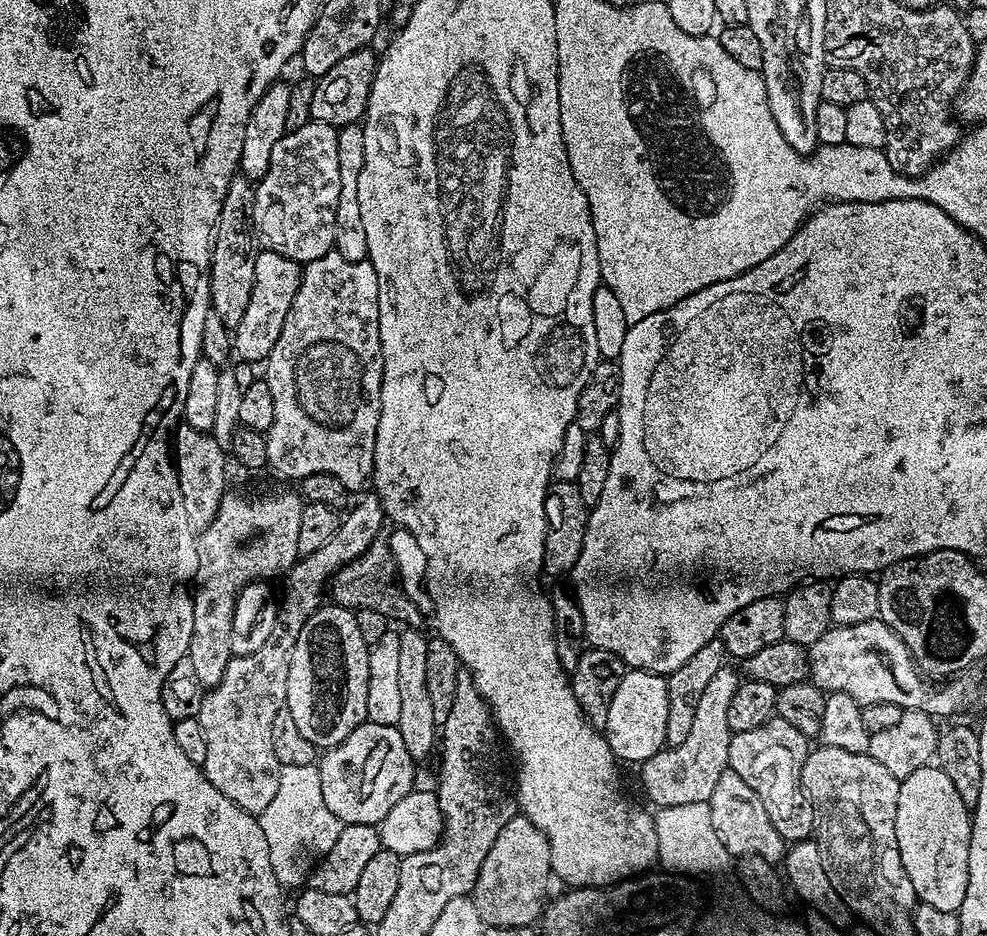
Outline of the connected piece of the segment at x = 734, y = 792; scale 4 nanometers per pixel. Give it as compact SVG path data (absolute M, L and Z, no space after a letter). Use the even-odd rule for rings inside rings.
M731 770L721 772L718 786L707 800L710 808L710 817L713 819L714 830L724 844L725 853L742 852L741 854L755 854L766 858L773 866L783 861L786 851L786 841L782 834L770 822L770 814L766 814L766 806L762 806L762 798L738 778Z

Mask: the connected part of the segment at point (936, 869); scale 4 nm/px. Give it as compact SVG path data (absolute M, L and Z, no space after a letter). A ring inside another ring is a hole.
M938 766L919 768L914 770L914 774L900 781L894 830L898 838L898 850L902 854L902 866L906 866L906 874L910 874L910 882L914 882L919 903L934 906L934 910L959 913L962 898L966 898L971 829L970 810L958 796L958 790L954 790L954 782L950 782L950 778L941 768Z

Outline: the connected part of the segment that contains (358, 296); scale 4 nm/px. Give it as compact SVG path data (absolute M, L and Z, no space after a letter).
M335 250L326 253L322 258L311 260L303 265L298 294L294 294L294 302L290 306L290 314L286 314L286 322L282 322L282 330L278 334L278 342L274 342L274 350L270 350L266 361L268 369L262 372L263 379L270 386L270 394L274 397L274 422L268 431L266 450L271 471L280 476L289 476L292 482L306 478L306 474L334 474L342 486L356 490L367 485L372 478L372 459L374 458L374 442L378 434L378 418L380 417L380 387L382 386L382 342L378 334L378 274L374 274L374 266L368 260L350 262L342 258Z

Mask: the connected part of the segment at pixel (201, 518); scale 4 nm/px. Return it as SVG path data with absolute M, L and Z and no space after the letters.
M181 423L174 432L174 463L178 474L178 486L182 490L182 506L186 506L186 518L193 530L202 530L218 514L228 484L228 468L224 465L226 450L218 446L211 432L194 430Z

